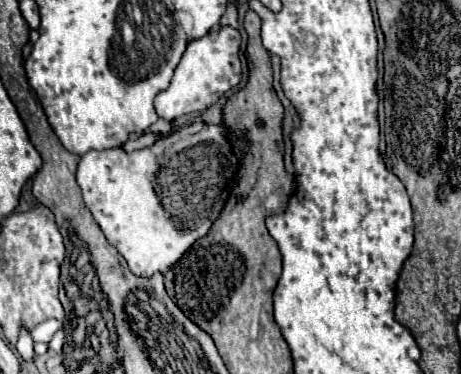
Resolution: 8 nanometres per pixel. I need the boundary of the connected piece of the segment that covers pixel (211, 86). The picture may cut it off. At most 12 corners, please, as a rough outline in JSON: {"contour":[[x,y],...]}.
{"contour":[[221,27],[187,45],[157,115],[217,103],[241,81],[241,35]]}

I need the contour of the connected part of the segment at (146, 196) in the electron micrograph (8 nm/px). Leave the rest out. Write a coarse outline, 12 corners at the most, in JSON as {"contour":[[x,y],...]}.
{"contour":[[197,121],[77,183],[139,277],[211,229],[241,161]]}

